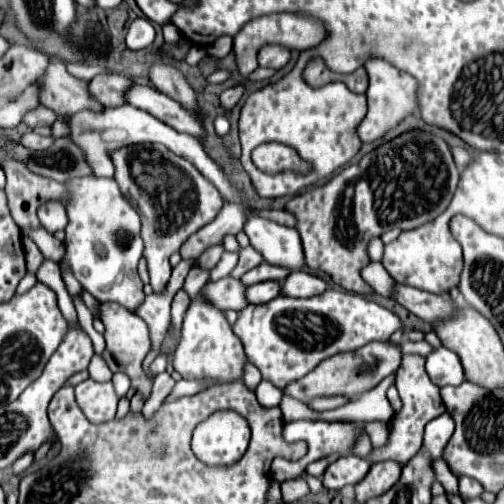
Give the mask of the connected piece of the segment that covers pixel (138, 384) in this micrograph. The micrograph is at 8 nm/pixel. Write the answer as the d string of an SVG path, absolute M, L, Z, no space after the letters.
M101 304L99 308L101 314L101 322L105 324L105 342L107 342L107 350L103 354L105 362L109 364L109 368L113 372L125 372L127 376L131 376L131 384L137 388L137 392L143 392L145 396L149 396L151 388L149 388L149 380L141 368L143 358L151 352L151 336L149 336L149 328L145 324L143 318L139 318L137 314L119 308L119 304Z

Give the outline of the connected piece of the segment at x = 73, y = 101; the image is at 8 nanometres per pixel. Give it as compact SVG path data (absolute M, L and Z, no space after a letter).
M51 62L45 76L47 78L43 78L41 102L43 106L51 108L61 120L69 120L73 114L85 108L93 112L105 110L99 102L95 102L95 98L91 98L91 92L87 92L89 82L71 76L65 64Z

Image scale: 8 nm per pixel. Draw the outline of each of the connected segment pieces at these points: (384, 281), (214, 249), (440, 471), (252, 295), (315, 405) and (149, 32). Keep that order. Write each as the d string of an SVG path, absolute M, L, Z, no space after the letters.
M369 262L369 266L363 268L361 276L365 278L365 282L381 296L391 296L391 288L393 288L393 278L389 278L387 270L383 268L381 262Z
M215 245L208 248L197 260L198 266L211 270L221 259L224 251L223 245Z
M435 460L435 462L433 462L433 468L435 472L437 472L437 480L445 486L445 492L447 492L447 494L459 494L457 478L449 472L447 462L443 462L443 460Z
M259 282L247 288L247 300L251 304L263 304L277 298L283 290L283 282Z
M313 398L307 406L315 412L325 412L325 410L333 410L333 408L339 408L343 404L347 404L349 400L347 398Z
M137 18L131 22L125 38L126 46L131 50L143 50L143 48L149 48L153 40L155 40L155 30L149 20Z

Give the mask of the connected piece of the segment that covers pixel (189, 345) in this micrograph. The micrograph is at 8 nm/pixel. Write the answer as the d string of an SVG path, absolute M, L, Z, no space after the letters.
M203 292L195 296L185 312L181 340L175 350L173 368L183 378L219 378L221 382L235 382L243 376L245 352L239 338L233 334L231 324L227 322L223 310L213 306Z

